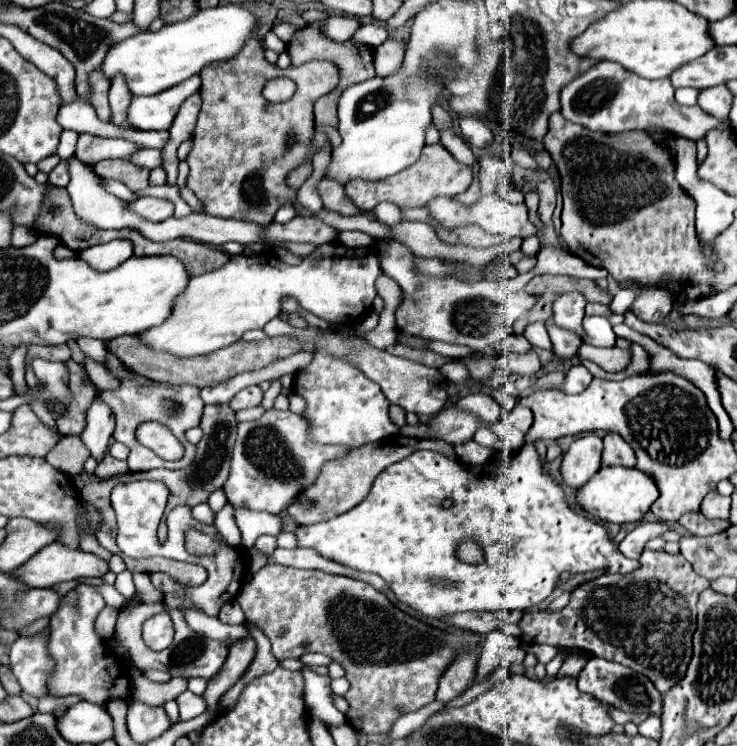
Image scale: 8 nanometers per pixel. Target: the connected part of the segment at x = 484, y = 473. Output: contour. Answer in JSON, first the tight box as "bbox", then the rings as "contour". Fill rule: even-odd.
{"bbox":[294,446,638,618],"contour":[[[524,446],[512,460],[496,460],[482,466],[462,466],[442,454],[418,450],[378,474],[370,494],[356,508],[322,524],[298,526],[294,534],[298,548],[312,548],[328,560],[382,576],[392,584],[392,592],[400,602],[432,618],[470,610],[528,610],[550,596],[560,572],[578,574],[606,568],[608,574],[626,574],[638,566],[638,560],[628,560],[620,554],[618,544],[610,540],[602,524],[582,518],[568,508],[562,486],[542,472],[534,446]],[[448,496],[452,496],[454,506],[442,508],[440,504]],[[466,538],[476,540],[484,548],[482,564],[464,564],[456,558],[456,544]],[[432,578],[448,578],[452,586],[432,586]]]}

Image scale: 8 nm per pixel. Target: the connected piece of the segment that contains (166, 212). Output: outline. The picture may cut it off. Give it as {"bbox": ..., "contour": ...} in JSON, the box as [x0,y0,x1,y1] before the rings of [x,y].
{"bbox":[130,196,174,222],"contour":[[[144,196],[136,202],[132,202],[130,206],[132,206],[132,210],[136,210],[136,214],[140,214],[142,218],[148,218],[152,222],[162,222],[174,214],[174,204],[170,200],[152,198],[152,196]]]}

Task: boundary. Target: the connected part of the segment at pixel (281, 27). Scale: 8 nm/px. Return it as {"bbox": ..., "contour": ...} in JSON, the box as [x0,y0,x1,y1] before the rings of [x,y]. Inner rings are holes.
{"bbox":[272,22,300,44],"contour":[[[282,22],[282,24],[278,24],[276,28],[272,28],[274,32],[276,32],[276,36],[284,42],[284,44],[288,44],[294,36],[296,36],[296,32],[300,30],[298,26],[294,26],[294,24],[288,24],[288,22]]]}

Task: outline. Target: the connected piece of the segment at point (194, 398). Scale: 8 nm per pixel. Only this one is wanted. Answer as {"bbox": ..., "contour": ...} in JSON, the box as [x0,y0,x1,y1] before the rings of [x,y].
{"bbox":[98,354,204,470],"contour":[[[108,354],[108,364],[112,364],[112,372],[122,380],[122,386],[118,390],[106,390],[106,392],[100,392],[98,396],[112,408],[114,412],[114,418],[116,418],[116,430],[112,434],[112,438],[116,442],[124,442],[124,444],[134,444],[136,438],[134,438],[134,430],[138,424],[142,422],[148,422],[148,420],[154,420],[154,422],[160,422],[164,426],[168,426],[174,436],[184,444],[186,448],[186,454],[182,460],[178,462],[164,462],[160,460],[158,466],[164,466],[168,470],[180,470],[180,468],[186,468],[194,462],[196,458],[196,446],[190,444],[184,436],[184,432],[188,428],[194,428],[200,424],[200,416],[202,416],[202,408],[204,408],[204,402],[200,398],[200,392],[196,386],[190,386],[190,384],[180,384],[180,386],[170,386],[170,384],[164,384],[164,382],[152,382],[144,376],[138,376],[134,374],[132,370],[128,370],[126,366],[122,366],[122,362],[118,358],[112,358],[112,354]]]}

